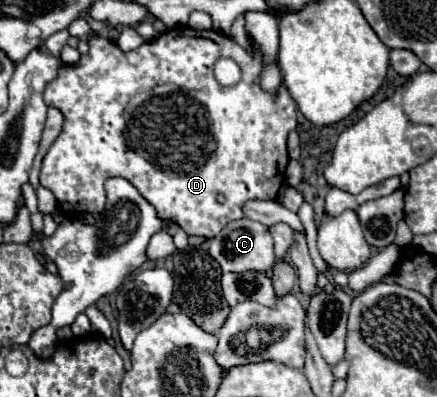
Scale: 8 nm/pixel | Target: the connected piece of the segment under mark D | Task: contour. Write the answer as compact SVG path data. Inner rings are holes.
M182 27L180 33L178 29L168 29L164 31L158 39L154 41L148 41L148 43L142 43L138 49L134 51L122 51L112 39L106 39L102 35L94 35L90 41L88 41L90 49L88 53L81 55L80 60L76 65L62 65L58 69L58 77L54 81L50 81L46 85L46 91L44 91L44 103L48 107L54 107L58 109L62 115L64 115L64 127L62 127L62 133L58 135L58 139L52 143L52 147L48 149L44 161L42 161L42 171L40 171L40 185L50 189L60 205L60 211L64 215L72 215L72 217L78 217L82 213L102 213L104 211L104 205L106 205L106 191L104 191L104 181L110 179L110 177L124 177L124 179L130 179L130 183L140 191L140 195L158 211L158 217L162 221L174 221L180 229L184 229L188 235L198 235L198 237L206 237L206 239L212 239L216 237L230 221L234 219L244 219L244 203L250 201L250 199L268 199L268 201L274 201L278 197L278 191L284 183L284 171L286 171L286 165L288 165L288 151L286 151L286 137L292 129L296 129L296 113L294 113L294 99L290 97L286 85L278 87L278 91L264 91L260 87L260 75L264 71L264 55L262 55L262 49L258 43L252 43L254 47L254 55L250 51L246 51L244 47L240 47L236 41L232 41L230 37L222 35L222 33L216 33L216 31L196 31L190 29L190 27ZM220 57L230 57L234 59L240 69L242 69L242 83L236 83L232 87L222 87L220 83L216 83L216 77L214 77L214 63L220 59ZM194 89L200 91L200 97L204 97L202 93L208 91L208 105L202 105L202 103L196 103L194 105ZM136 107L146 107L146 111L134 111ZM218 195L224 195L224 203L218 203Z

